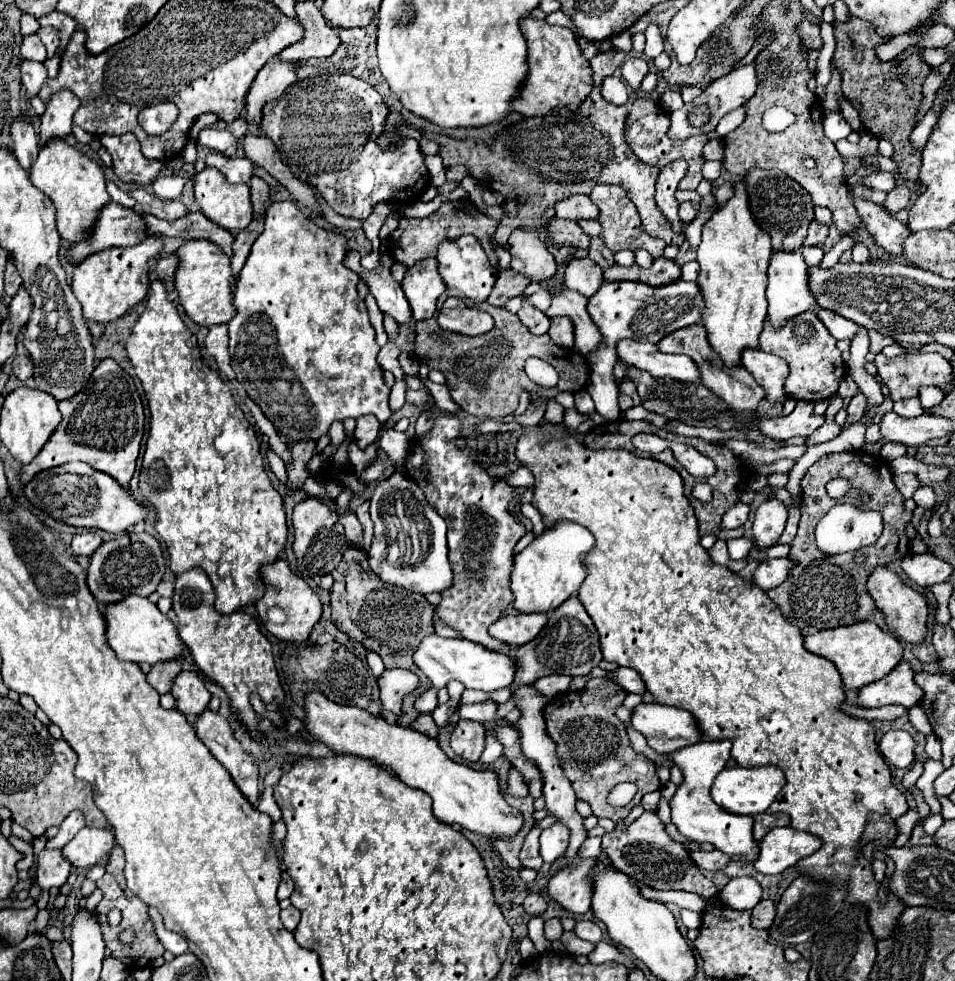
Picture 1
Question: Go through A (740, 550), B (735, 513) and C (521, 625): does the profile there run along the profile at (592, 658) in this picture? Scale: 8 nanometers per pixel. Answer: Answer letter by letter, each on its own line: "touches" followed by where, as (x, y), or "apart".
A: apart
B: apart
C: touches (535, 635)

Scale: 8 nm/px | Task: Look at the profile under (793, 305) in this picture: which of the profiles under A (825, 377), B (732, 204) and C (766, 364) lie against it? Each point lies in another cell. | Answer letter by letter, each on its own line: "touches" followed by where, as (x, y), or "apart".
A: touches (787, 319)
B: touches (766, 285)
C: apart

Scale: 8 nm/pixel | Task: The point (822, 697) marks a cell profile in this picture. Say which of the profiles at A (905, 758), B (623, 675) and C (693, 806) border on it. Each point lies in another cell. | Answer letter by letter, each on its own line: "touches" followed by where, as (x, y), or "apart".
A: touches (881, 753)
B: touches (637, 672)
C: touches (722, 740)

